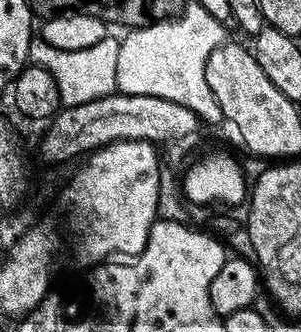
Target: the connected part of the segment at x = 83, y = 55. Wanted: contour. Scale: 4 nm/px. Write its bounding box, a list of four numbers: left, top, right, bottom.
[27,34,120,107]

